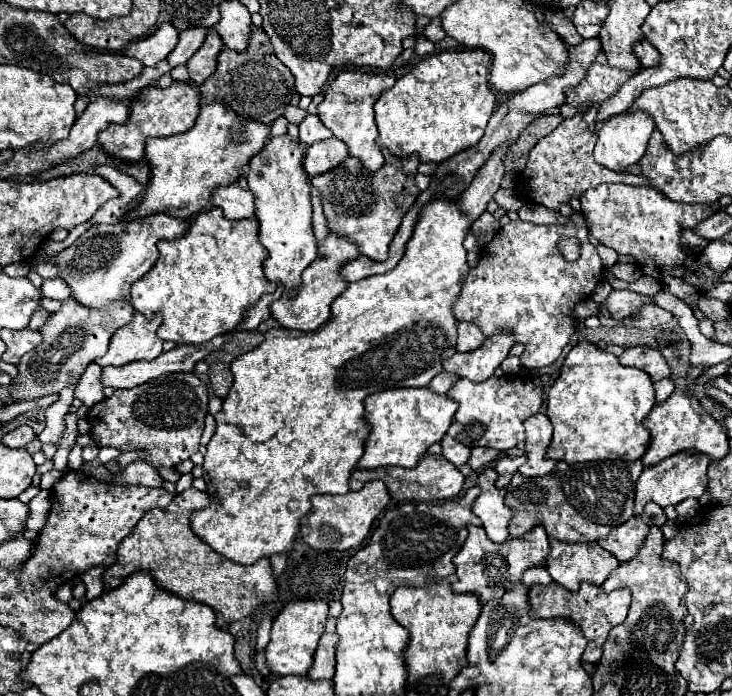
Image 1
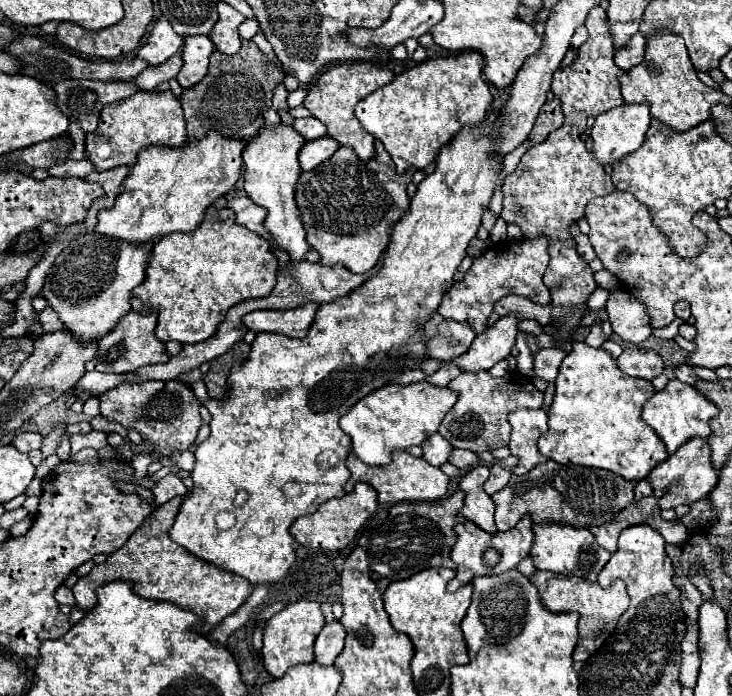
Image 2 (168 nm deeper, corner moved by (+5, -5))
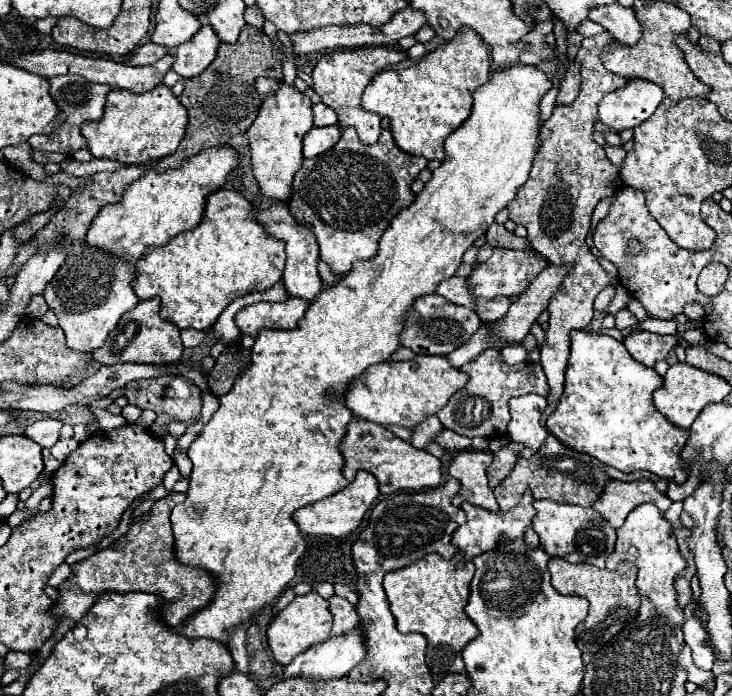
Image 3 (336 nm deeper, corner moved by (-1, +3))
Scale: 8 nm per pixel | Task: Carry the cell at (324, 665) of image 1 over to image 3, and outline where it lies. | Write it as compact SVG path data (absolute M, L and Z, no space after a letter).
M331 595L329 597L329 609L333 613L333 631L331 631L331 635L343 635L343 633L351 631L353 627L357 627L359 615L347 599L343 599L339 595Z

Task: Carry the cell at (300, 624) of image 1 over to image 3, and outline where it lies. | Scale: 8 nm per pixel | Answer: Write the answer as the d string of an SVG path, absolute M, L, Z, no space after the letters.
M311 591L307 595L297 595L283 611L275 615L275 619L267 629L267 641L277 663L289 665L299 653L327 639L327 635L331 635L331 623L333 623L333 615L329 611L329 603L317 591Z

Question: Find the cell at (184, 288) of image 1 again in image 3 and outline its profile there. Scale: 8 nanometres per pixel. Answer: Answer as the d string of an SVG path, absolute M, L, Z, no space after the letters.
M219 189L209 195L205 201L205 211L201 223L173 237L165 247L151 247L135 263L135 281L133 291L139 299L161 299L161 317L175 323L179 329L211 329L223 309L237 297L267 291L277 281L281 281L285 269L285 243L275 239L253 215L253 205L233 189Z

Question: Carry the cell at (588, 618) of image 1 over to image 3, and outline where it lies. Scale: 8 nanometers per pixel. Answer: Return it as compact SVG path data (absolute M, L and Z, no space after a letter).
M551 559L549 561L549 571L551 571L551 583L559 593L565 595L581 595L589 601L589 615L585 621L576 627L577 647L583 653L597 653L605 643L609 643L627 623L635 619L639 613L639 591L635 587L637 579L637 567L631 561L619 563L621 569L609 571L609 569L599 569L589 563L567 563L565 559Z

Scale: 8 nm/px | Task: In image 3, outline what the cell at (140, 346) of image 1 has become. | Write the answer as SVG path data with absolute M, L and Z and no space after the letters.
M159 297L139 301L135 309L127 311L119 321L119 327L109 335L107 343L93 353L93 359L101 365L115 363L175 363L181 359L183 343L179 339L179 327L175 323L161 319L159 315Z

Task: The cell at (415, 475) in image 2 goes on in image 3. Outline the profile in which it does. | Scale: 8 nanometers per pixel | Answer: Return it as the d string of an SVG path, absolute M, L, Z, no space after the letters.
M351 419L339 449L345 457L345 479L353 481L357 471L365 469L375 475L379 491L385 495L397 491L421 491L423 487L437 487L441 483L441 461L437 457L433 457L425 449L415 449L409 441L399 439L377 423L367 423L365 419Z

